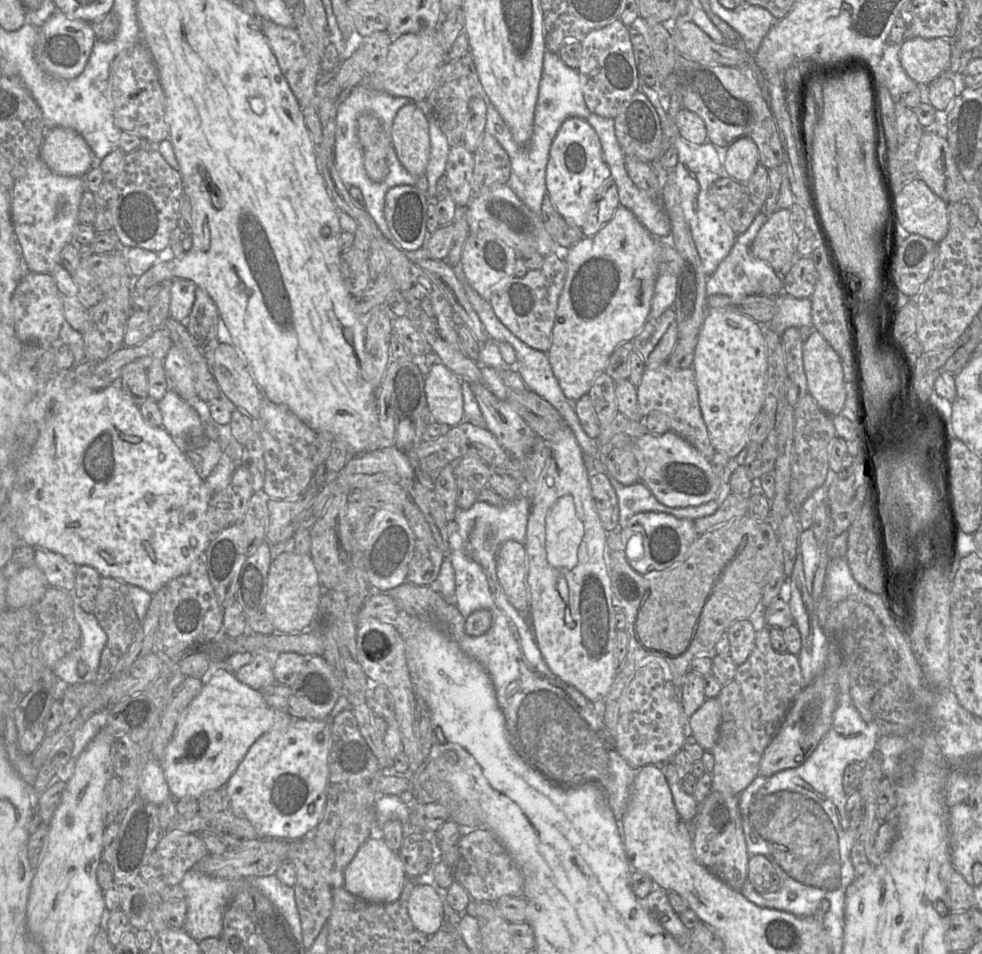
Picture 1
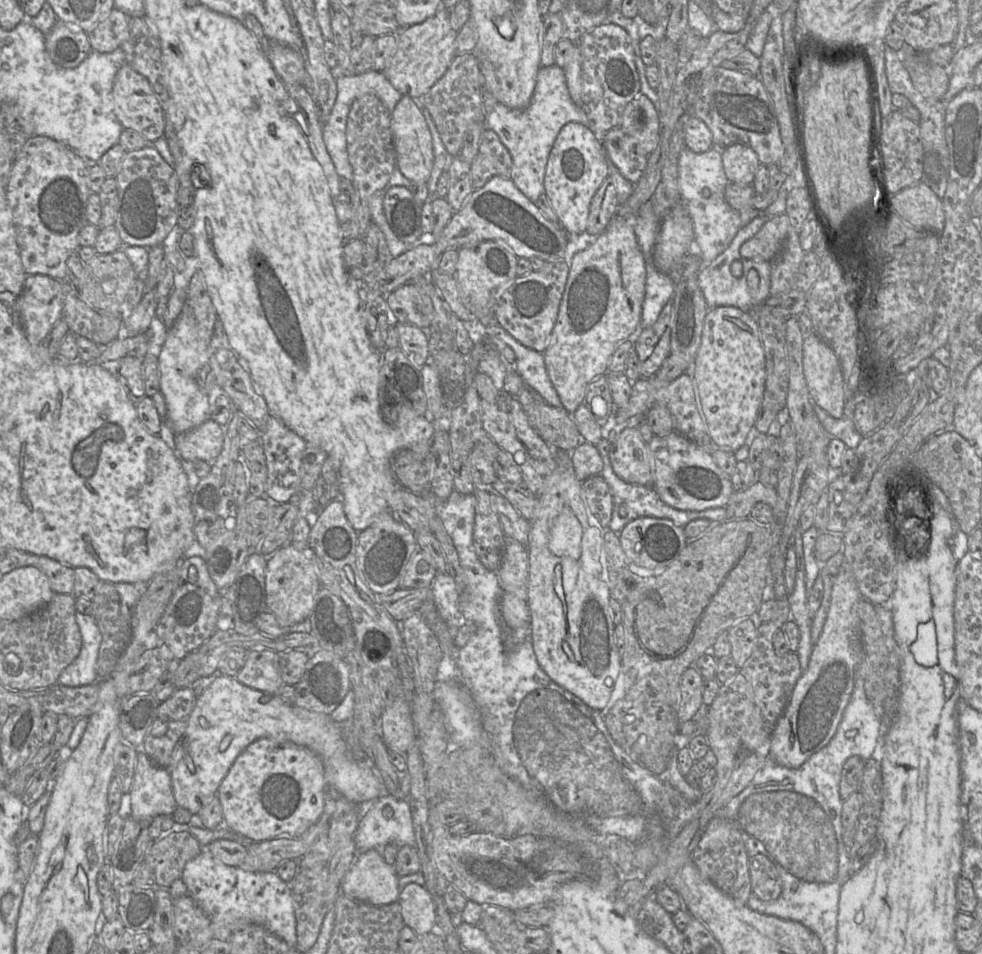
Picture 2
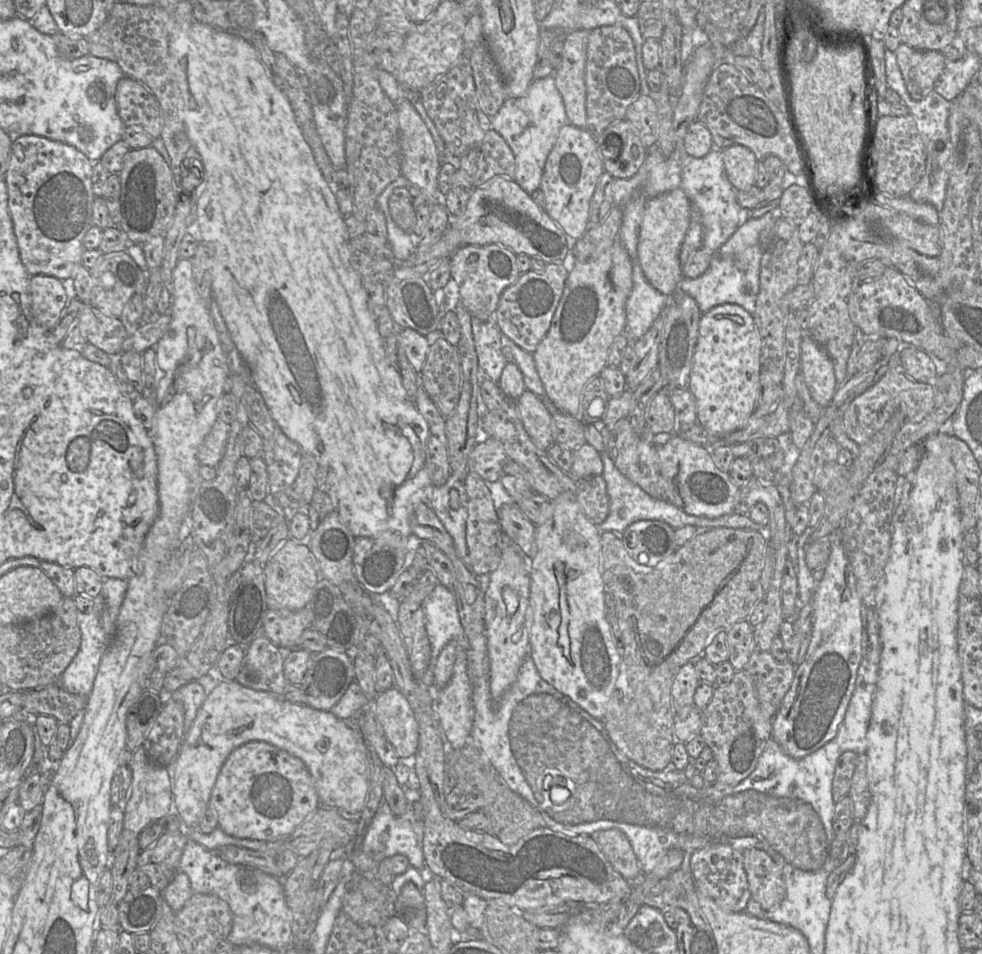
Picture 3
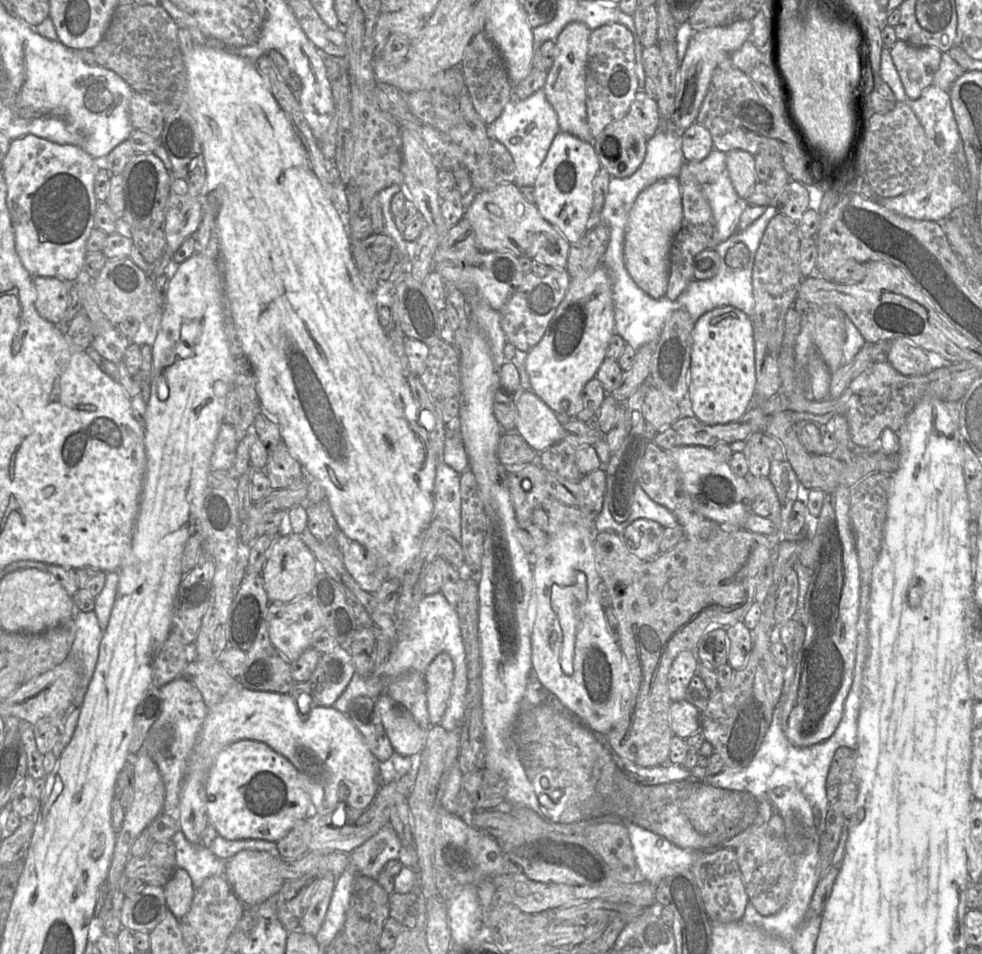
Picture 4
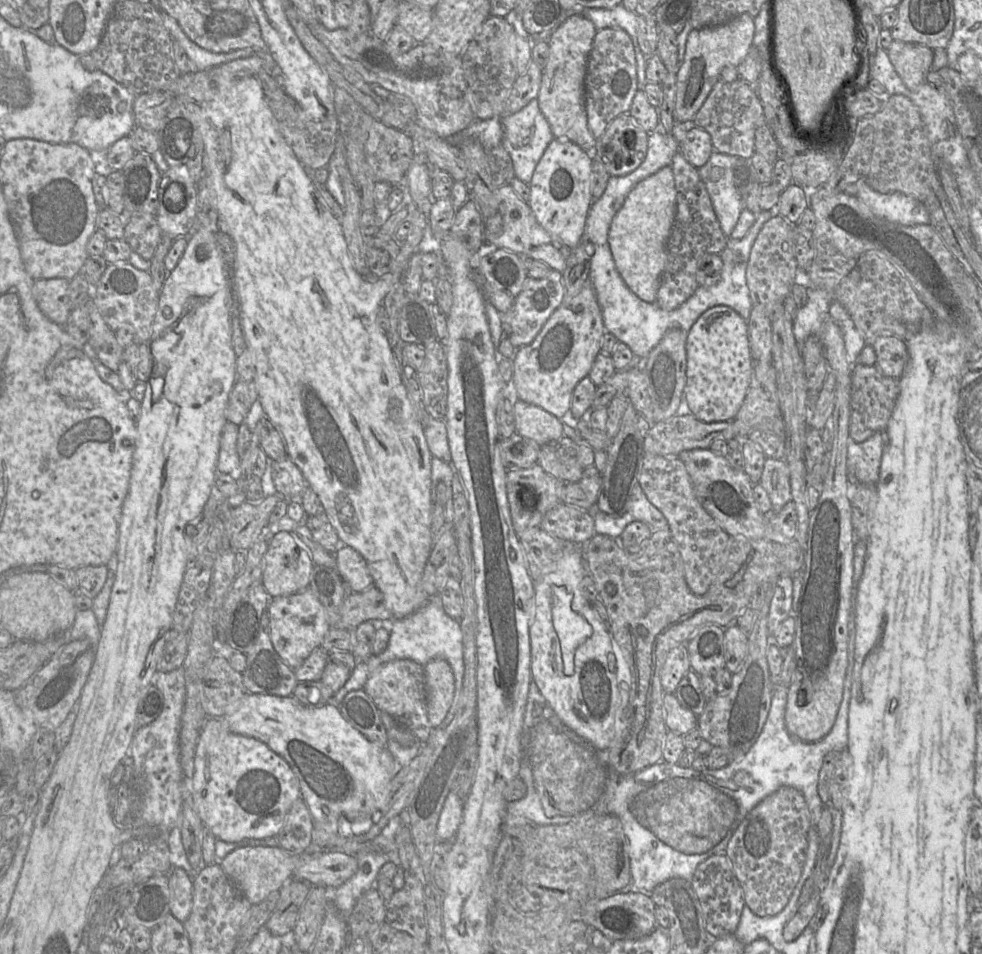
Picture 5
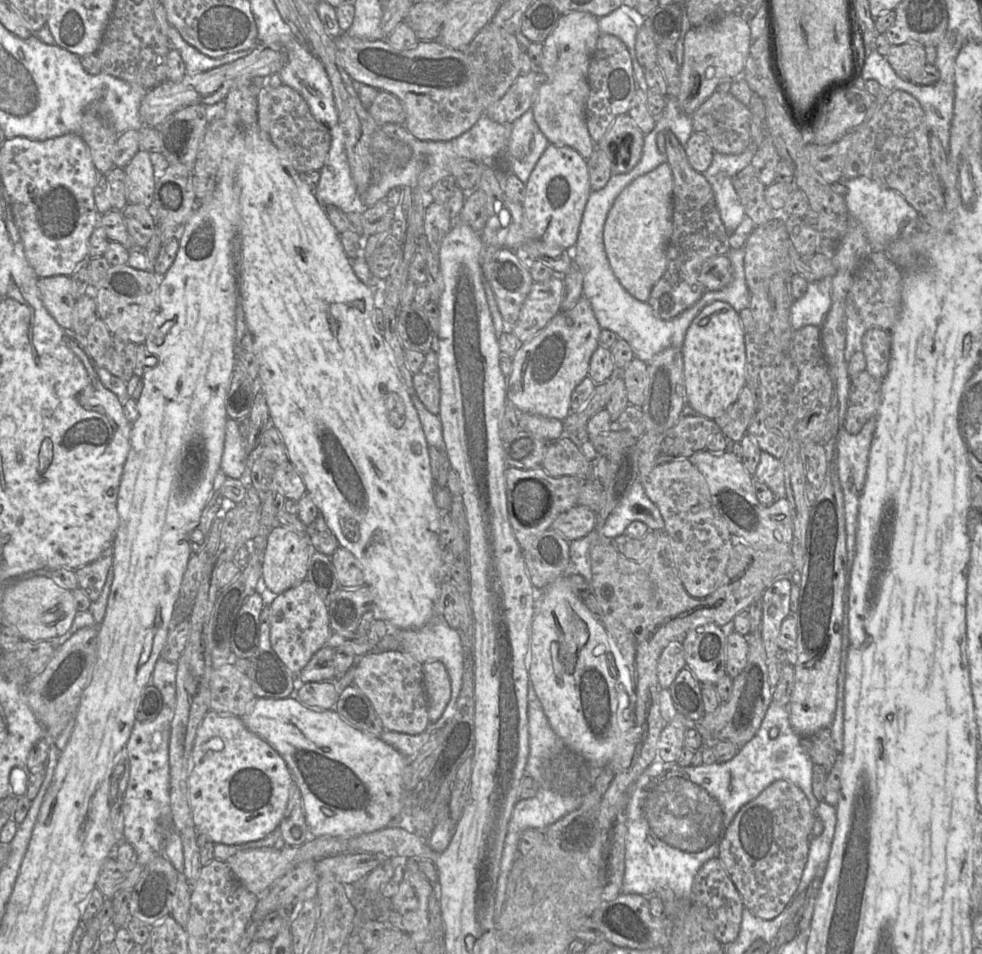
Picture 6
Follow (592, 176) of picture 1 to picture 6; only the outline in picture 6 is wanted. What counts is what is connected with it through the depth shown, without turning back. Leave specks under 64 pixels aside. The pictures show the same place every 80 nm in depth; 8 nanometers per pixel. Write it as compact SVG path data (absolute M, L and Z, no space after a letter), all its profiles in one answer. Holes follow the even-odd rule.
M549 144L531 172L525 189L521 204L526 237L548 246L574 248L583 212L592 192L587 160L571 147Z

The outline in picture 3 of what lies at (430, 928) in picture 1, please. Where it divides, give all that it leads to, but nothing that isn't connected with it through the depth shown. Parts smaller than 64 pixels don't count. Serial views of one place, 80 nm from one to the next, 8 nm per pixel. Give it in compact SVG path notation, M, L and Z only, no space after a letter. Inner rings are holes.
M407 883L393 903L393 913L401 916L410 929L425 930L426 907L423 891Z

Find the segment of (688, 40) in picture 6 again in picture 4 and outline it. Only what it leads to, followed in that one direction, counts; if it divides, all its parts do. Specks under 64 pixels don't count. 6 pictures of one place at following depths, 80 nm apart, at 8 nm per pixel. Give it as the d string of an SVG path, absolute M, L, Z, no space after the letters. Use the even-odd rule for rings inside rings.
M742 19L694 32L677 73L677 94L672 115L675 133L682 136L684 131L695 122L719 62L739 49L749 39L751 31L751 21Z

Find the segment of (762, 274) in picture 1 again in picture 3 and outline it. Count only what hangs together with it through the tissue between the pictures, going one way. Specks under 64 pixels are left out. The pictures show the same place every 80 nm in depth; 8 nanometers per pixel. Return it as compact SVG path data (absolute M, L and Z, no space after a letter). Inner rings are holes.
M777 207L760 218L745 221L728 241L714 252L708 270L697 278L683 278L679 289L696 300L702 313L715 306L730 303L740 305L753 314L760 290L760 263L764 252L760 244L760 234L768 224L774 224L781 217L781 209Z

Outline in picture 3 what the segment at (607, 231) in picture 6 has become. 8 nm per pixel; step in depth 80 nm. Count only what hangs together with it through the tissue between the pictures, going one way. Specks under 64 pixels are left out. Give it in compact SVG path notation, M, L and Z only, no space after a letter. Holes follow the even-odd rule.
M679 187L647 201L639 228L637 254L646 280L660 293L672 295L683 278L679 254L691 219L691 203Z

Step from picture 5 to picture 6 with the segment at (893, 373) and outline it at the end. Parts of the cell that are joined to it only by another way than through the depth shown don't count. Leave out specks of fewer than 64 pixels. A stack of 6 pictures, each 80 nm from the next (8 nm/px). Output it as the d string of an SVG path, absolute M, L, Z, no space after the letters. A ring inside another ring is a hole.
M878 327L868 328L861 350L866 358L866 371L874 378L883 380L888 373L891 357L890 332Z

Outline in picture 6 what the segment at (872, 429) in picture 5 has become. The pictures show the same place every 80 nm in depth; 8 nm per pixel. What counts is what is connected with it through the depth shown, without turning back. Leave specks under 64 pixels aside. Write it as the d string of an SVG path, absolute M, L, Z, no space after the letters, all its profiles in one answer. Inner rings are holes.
M866 370L850 379L848 407L843 427L850 434L858 434L863 426L875 418L882 401L882 380L871 376Z

